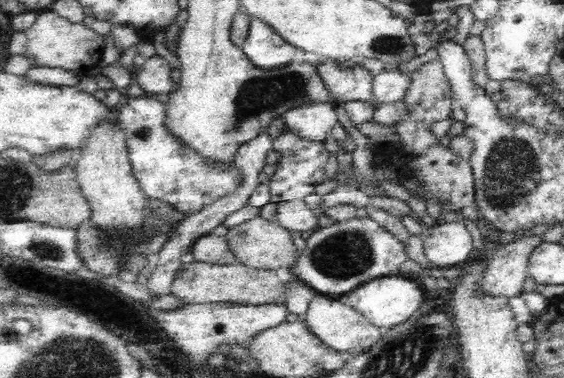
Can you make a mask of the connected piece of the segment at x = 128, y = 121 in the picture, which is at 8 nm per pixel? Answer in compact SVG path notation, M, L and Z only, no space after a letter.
M154 96L129 97L128 103L118 105L115 111L118 116L118 125L126 135L126 144L134 177L140 183L145 196L170 201L180 209L180 212L192 214L214 202L217 198L228 194L239 183L240 177L234 163L232 166L221 166L220 164L220 166L211 168L211 164L205 164L203 158L193 154L193 150L179 146L182 142L175 140L164 128L166 116L163 108L164 102L160 102Z

